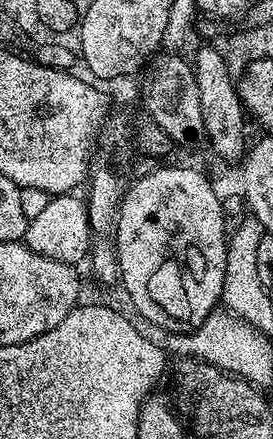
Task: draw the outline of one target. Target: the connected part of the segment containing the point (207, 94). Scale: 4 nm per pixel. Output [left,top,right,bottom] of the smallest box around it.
[193,44,247,162]

